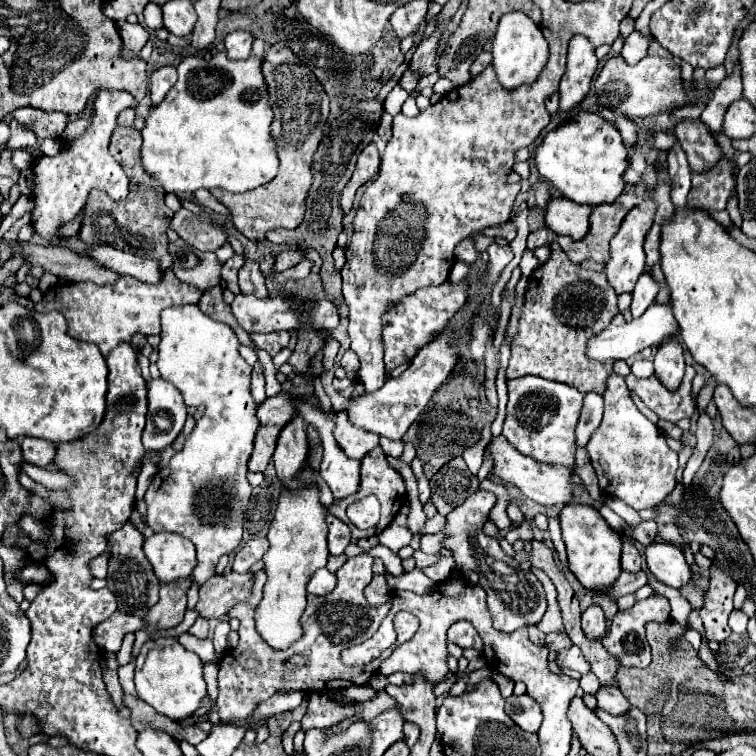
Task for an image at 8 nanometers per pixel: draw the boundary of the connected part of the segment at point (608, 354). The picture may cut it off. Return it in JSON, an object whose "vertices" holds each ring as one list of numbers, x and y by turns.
{"vertices":[[652,304,640,318,636,318,624,326,612,326,610,324,604,332,592,336,588,342,586,354,594,360,628,360,630,356,638,354,640,350,644,350,648,346,658,346,664,338,676,336,676,334,678,334,678,324,672,316,670,306,668,304,664,304,664,306]]}

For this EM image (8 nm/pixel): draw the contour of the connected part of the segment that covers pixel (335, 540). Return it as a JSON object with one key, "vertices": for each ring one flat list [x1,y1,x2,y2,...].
{"vertices":[[328,514,326,522,328,522,328,550,330,550,330,554,342,554,344,548,350,544,350,528,332,514]]}

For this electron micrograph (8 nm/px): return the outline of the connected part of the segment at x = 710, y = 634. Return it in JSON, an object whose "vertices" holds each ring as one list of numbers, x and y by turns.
{"vertices":[[710,570,710,588,706,592,704,608,700,610,706,638,726,640,732,630,728,626,728,616,732,612,732,596,736,592,736,582,722,570]]}

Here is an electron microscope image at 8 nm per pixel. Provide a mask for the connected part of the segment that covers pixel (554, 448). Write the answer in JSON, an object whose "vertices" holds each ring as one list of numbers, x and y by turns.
{"vertices":[[522,376,506,380,508,384,508,406,504,420,506,440,524,456,532,456,544,464,574,464,576,444,574,428,582,410,582,394,566,384,550,382,538,376]]}

